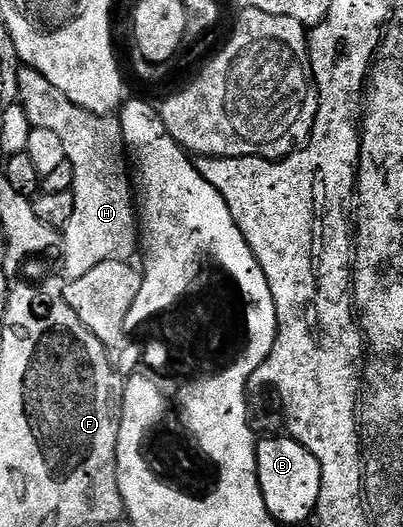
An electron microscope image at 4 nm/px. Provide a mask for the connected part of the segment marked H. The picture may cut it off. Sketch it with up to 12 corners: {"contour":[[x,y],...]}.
{"contour":[[20,71],[33,128],[64,139],[76,208],[60,231],[75,281],[140,245],[117,116]]}

